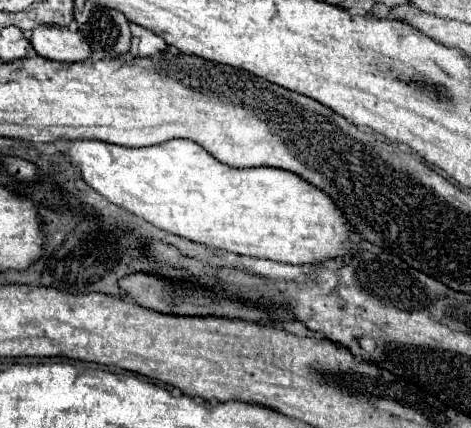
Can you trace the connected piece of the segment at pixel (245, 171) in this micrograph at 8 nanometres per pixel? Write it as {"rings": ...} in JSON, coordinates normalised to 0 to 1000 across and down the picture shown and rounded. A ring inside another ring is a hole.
{"rings":[[[138,327],[138,364],[172,397],[176,421],[231,472],[321,519],[325,528],[384,556],[427,565],[499,593],[614,612],[665,617],[694,603],[741,593],[741,551],[749,547],[728,500],[711,491],[707,467],[643,425],[643,416],[592,393],[490,393],[456,374],[410,327],[355,327],[312,346],[265,346],[214,327]]]}

